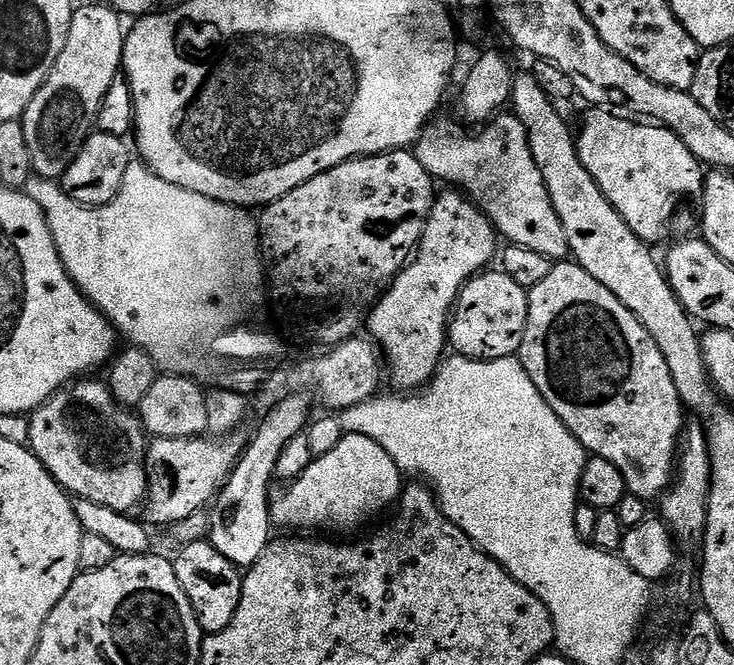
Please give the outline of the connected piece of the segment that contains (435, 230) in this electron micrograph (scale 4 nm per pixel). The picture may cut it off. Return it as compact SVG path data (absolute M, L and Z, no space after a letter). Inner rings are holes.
M444 191L432 204L412 259L381 291L366 316L367 335L382 353L387 379L388 376L392 379L396 390L423 389L435 376L446 356L448 322L456 299L465 284L485 271L498 256L498 233L487 216L463 192Z

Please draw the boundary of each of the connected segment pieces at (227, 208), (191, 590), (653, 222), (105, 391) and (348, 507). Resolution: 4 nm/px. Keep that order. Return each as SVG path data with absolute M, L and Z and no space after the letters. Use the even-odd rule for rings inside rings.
M136 158L129 159L126 166L126 178L122 178L122 186L118 194L108 204L95 206L79 204L74 198L64 193L63 187L57 181L43 180L37 175L33 175L28 181L26 191L28 196L34 198L34 202L38 202L38 206L44 211L44 217L50 226L50 234L58 246L58 254L70 278L79 286L80 292L109 320L123 339L124 336L128 339L127 343L131 347L140 348L146 354L150 354L150 358L156 363L161 373L169 376L189 376L201 386L213 384L214 387L220 388L217 392L209 391L206 395L208 432L213 437L235 433L239 429L236 427L244 420L244 400L236 392L253 391L252 393L255 393L269 375L273 367L272 359L280 352L280 344L276 341L275 334L270 329L264 328L264 316L260 313L260 303L266 300L266 296L260 293L260 287L265 287L266 276L262 271L262 249L257 221L253 217L251 220L248 217L251 215L243 208L211 200L202 194L194 194L190 190L182 190L182 186L174 186L166 182L166 178L158 178L156 172L150 171L147 164Z
M207 539L193 540L181 548L184 549L172 560L174 574L178 574L178 586L182 586L186 598L190 598L190 606L194 610L200 631L211 634L226 630L242 598L244 577L241 569L222 558L222 554L218 554L218 550L214 550Z
M595 106L587 109L584 116L584 125L578 128L576 149L582 158L582 166L590 170L594 182L606 194L606 198L618 210L618 214L634 230L639 240L649 246L656 246L659 240L664 240L672 232L676 224L676 211L683 200L692 200L703 197L705 169L697 156L690 154L682 142L669 128L662 128L651 122L637 122L632 118L625 118L612 110L605 110Z
M96 378L77 379L54 393L43 406L31 413L27 447L31 448L44 469L65 492L81 500L98 502L98 506L106 506L115 512L128 514L133 511L131 508L139 509L146 499L146 468L141 453L140 456L136 453L136 444L146 439L146 433L139 419L113 398L107 383L100 381L99 384L92 379Z
M345 434L330 454L315 457L312 465L291 481L277 500L275 497L271 501L273 525L277 529L288 528L284 530L333 528L336 532L360 528L383 508L391 509L399 501L400 479L400 468L378 442L358 434Z

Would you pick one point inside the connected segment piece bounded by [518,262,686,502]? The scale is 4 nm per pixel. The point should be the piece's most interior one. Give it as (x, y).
(596, 365)

